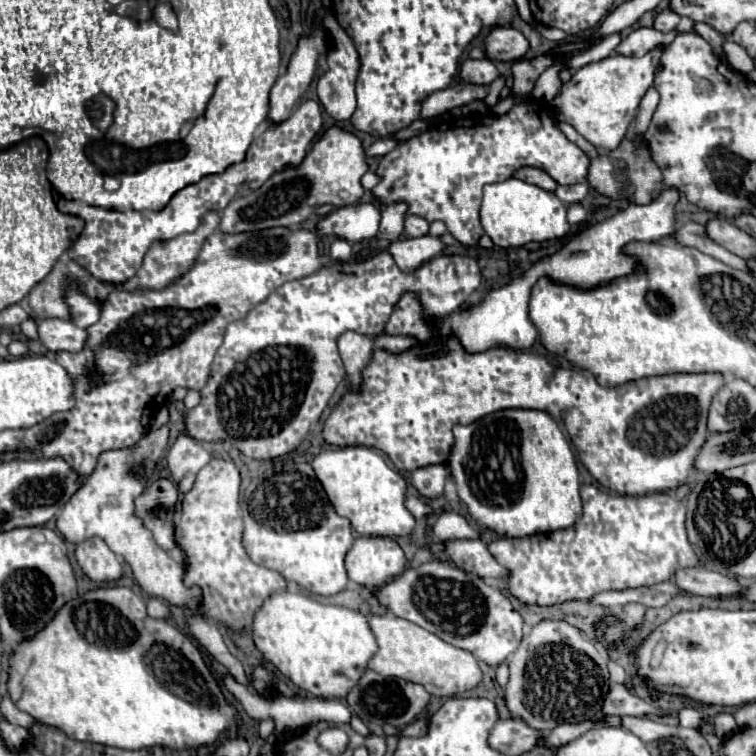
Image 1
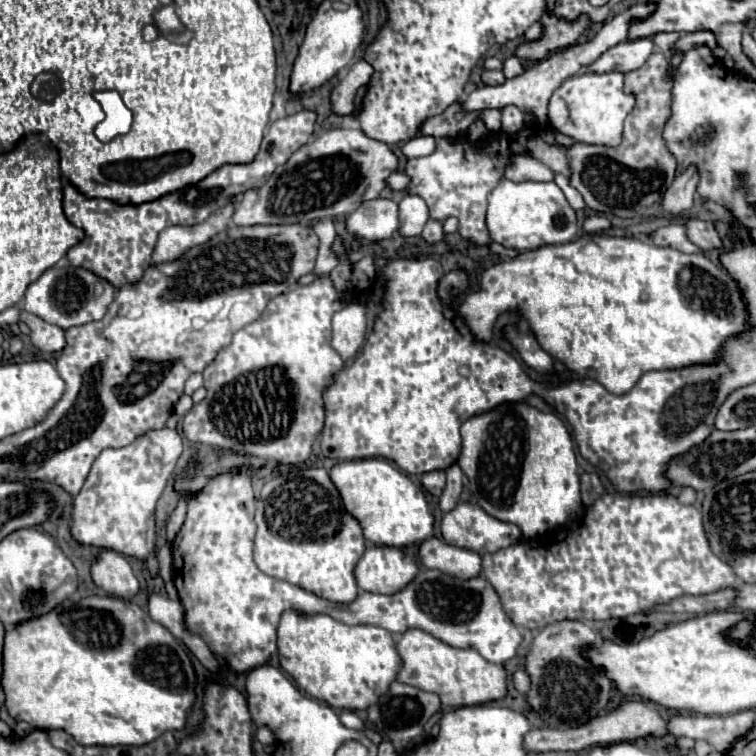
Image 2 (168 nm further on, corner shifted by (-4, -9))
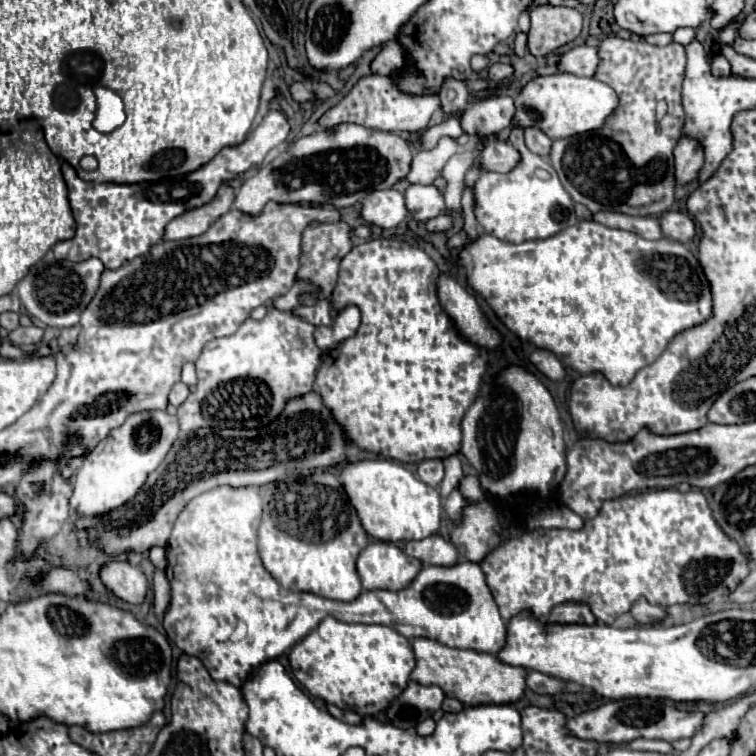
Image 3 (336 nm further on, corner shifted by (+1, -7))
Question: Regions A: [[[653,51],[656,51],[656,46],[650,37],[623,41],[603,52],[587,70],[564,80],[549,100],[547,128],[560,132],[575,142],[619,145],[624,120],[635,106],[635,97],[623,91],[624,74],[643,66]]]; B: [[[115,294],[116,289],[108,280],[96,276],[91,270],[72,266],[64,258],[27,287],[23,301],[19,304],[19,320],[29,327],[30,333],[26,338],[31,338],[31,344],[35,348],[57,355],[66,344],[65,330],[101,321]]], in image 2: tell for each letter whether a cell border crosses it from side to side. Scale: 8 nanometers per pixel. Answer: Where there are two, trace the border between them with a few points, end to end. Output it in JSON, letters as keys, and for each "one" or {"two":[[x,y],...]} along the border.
{"A":{"two":[[587,70],[595,73],[618,71],[623,75]]},"B":{"two":[[21,309],[39,315],[46,321],[58,325],[64,331]]}}

